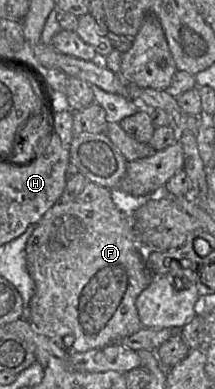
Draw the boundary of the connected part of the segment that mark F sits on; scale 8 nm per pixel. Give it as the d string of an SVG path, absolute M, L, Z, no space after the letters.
M115 192L111 198L91 202L57 202L35 223L25 253L34 292L24 317L61 348L69 352L84 352L119 343L143 327L135 303L153 275L145 266L146 251L136 240L129 216L123 212L122 202Z

